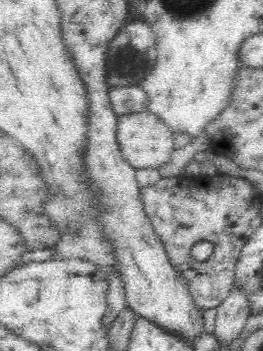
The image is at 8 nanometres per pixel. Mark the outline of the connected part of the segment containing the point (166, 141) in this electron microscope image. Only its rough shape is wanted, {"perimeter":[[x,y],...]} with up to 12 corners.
{"perimeter":[[148,110],[118,115],[115,134],[134,169],[171,158],[173,132]]}

